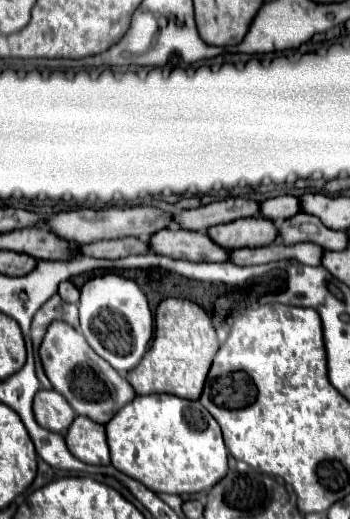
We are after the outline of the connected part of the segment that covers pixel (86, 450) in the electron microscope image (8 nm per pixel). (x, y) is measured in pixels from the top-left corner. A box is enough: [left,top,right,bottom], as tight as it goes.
[66,417,110,465]

